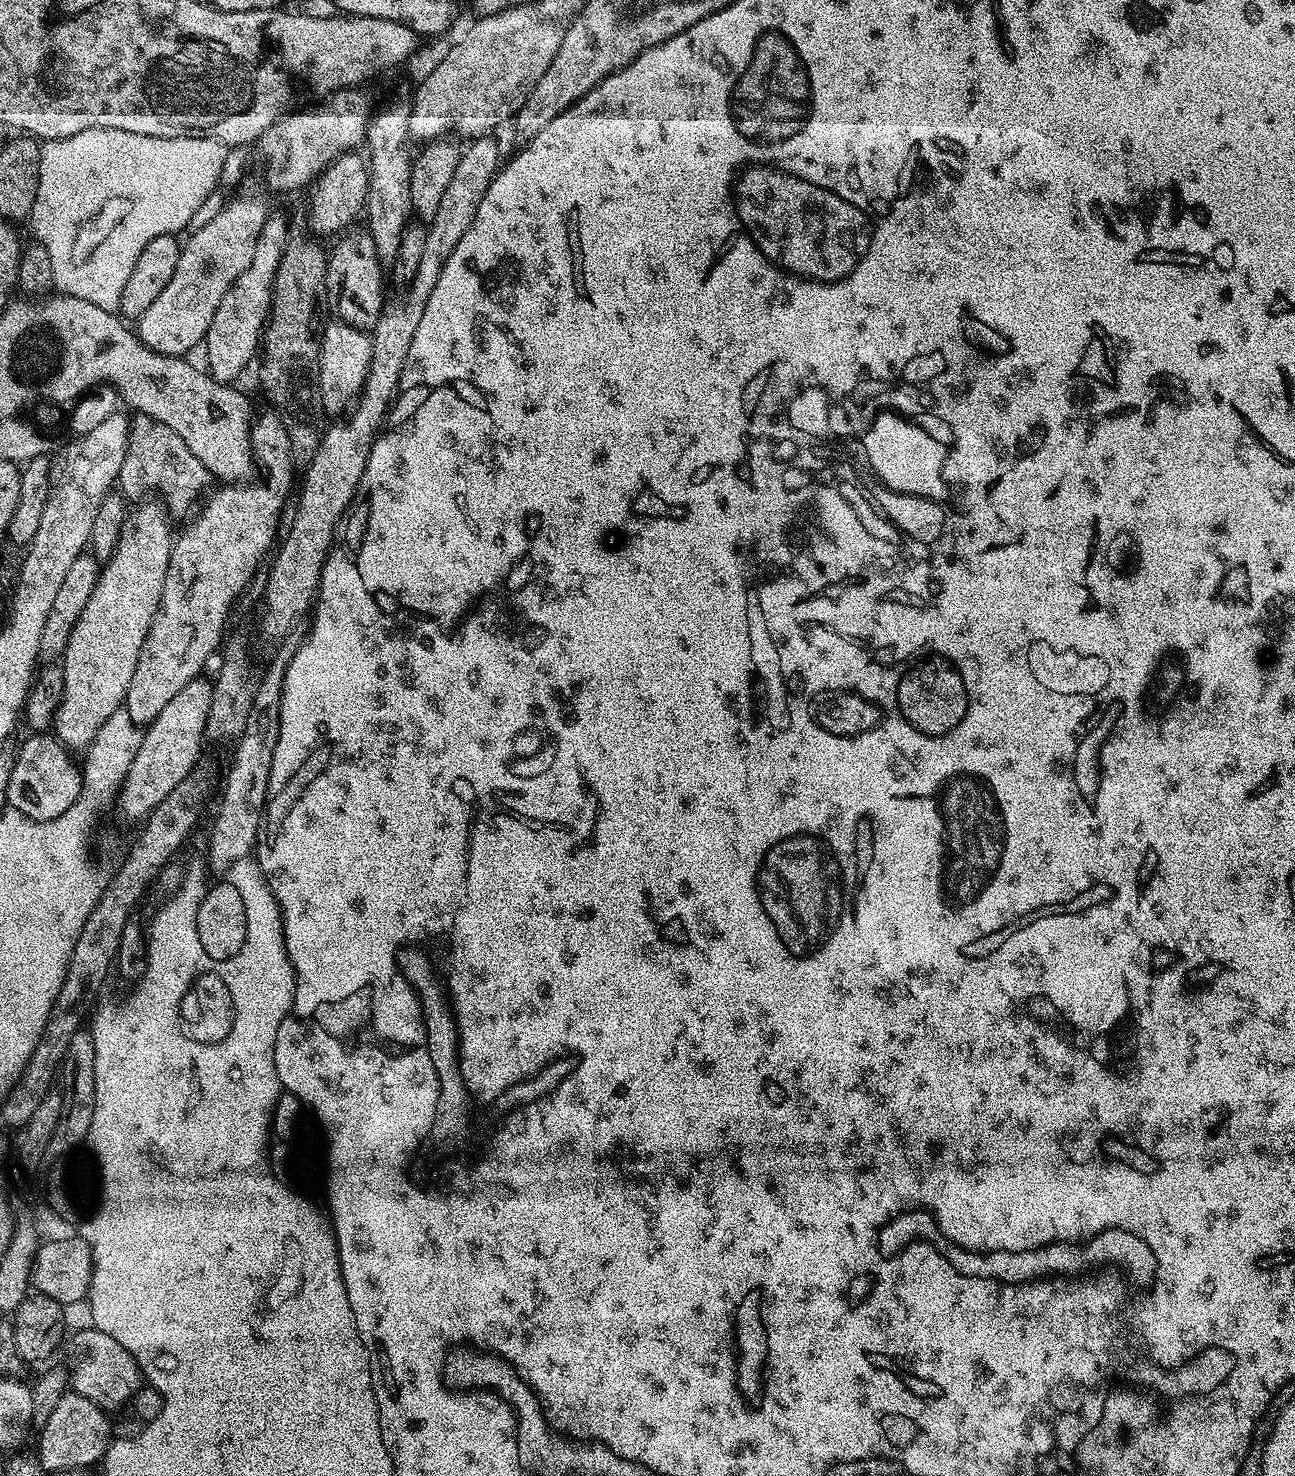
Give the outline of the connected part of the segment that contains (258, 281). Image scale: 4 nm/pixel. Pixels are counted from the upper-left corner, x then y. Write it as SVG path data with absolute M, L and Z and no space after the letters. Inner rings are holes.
M273 211L266 218L262 226L262 234L258 236L258 243L254 246L254 258L250 258L250 266L238 274L234 286L226 290L226 298L222 298L222 306L214 313L214 322L210 322L208 335L202 341L202 352L208 355L206 371L213 376L219 384L232 384L244 372L244 367L252 360L252 355L257 355L262 344L262 337L272 311L272 291L274 290L274 278L278 274L278 262L282 262L282 254L288 245L290 227L288 220L282 213Z

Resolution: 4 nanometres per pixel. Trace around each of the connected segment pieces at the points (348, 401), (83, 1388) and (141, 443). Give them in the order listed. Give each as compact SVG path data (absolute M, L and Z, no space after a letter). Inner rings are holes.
M339 322L325 323L319 333L318 386L320 407L332 418L340 418L355 405L366 382L372 361L372 337L365 329Z
M87 1326L81 1332L67 1337L68 1356L72 1359L70 1367L70 1388L80 1396L85 1396L101 1406L126 1404L138 1391L141 1383L140 1367L136 1360L110 1334L102 1334L95 1326ZM72 1336L72 1337L71 1337Z
M136 414L131 417L128 426L128 449L126 458L122 458L122 470L118 481L119 491L125 497L155 494L173 517L187 517L197 503L196 495L208 483L210 477L206 466L202 466L202 462L194 458L190 446L186 446L186 442L178 438L178 434L170 430L170 426L149 416Z

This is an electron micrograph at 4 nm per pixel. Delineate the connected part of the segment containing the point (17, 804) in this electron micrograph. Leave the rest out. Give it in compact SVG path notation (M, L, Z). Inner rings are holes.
M32 734L11 761L7 807L31 820L49 820L66 814L80 793L84 791L84 778L79 763L72 761L73 753L52 734Z

